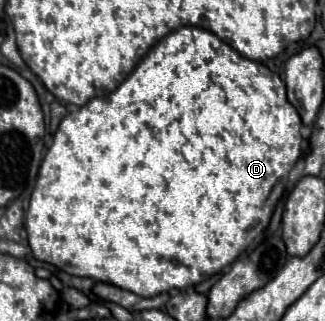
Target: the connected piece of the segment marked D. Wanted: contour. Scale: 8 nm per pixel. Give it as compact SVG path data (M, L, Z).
M181 27L157 41L157 45L141 59L135 71L119 85L117 91L107 97L95 97L75 113L69 113L49 147L41 169L39 183L31 193L31 205L25 215L25 229L29 235L29 247L39 261L51 263L69 275L91 277L95 281L117 285L139 297L155 297L171 289L193 287L211 275L229 267L253 241L255 231L263 231L269 225L271 213L277 201L285 193L285 181L289 169L301 155L301 117L289 105L285 95L285 83L277 73L271 73L263 63L241 57L233 47L223 43L217 35L199 27Z

